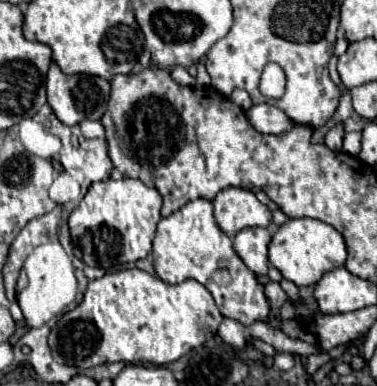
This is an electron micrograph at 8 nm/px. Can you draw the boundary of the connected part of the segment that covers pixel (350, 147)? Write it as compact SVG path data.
M347 134L343 139L343 152L357 156L361 151L361 134Z

